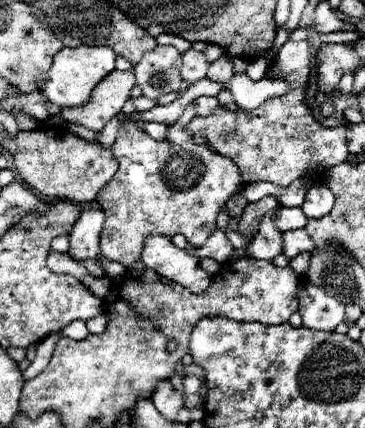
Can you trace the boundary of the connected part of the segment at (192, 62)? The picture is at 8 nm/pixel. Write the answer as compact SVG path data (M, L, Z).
M189 49L183 53L183 67L181 67L181 77L187 81L187 83L193 83L193 81L199 81L205 77L207 73L207 67L211 63L207 61L205 53L201 51L195 51L195 49Z

